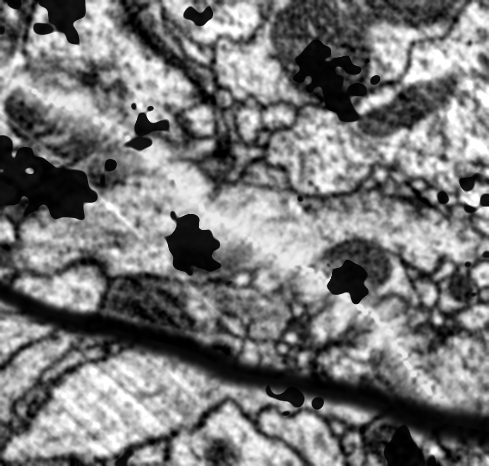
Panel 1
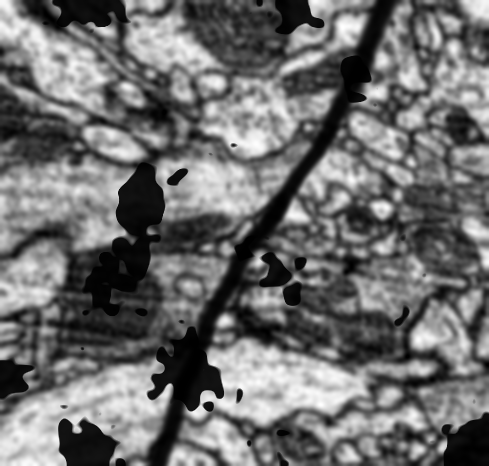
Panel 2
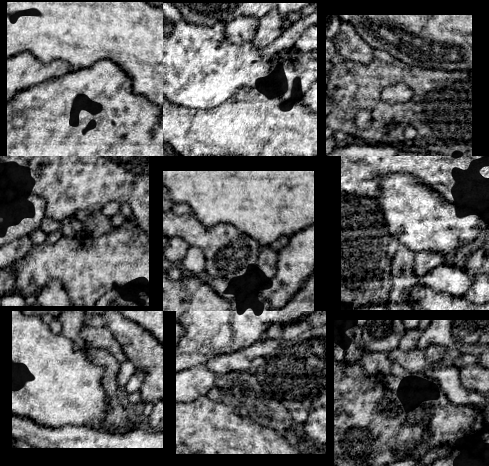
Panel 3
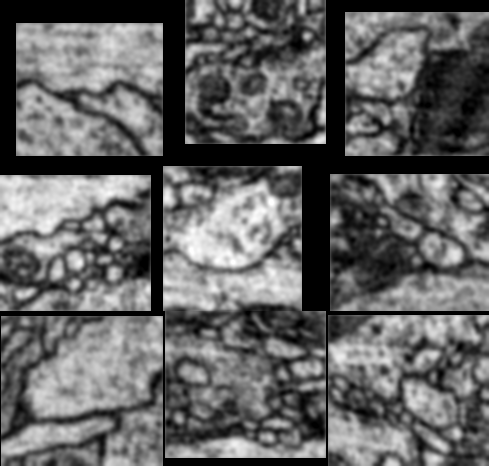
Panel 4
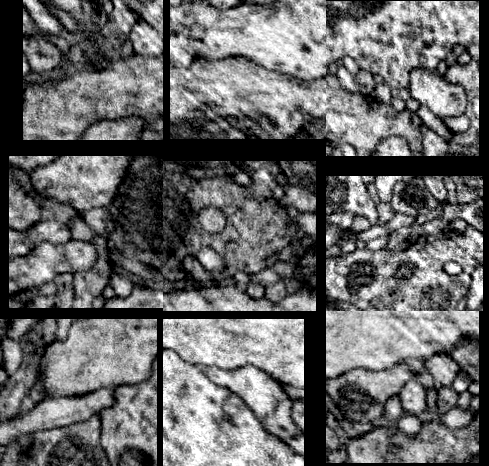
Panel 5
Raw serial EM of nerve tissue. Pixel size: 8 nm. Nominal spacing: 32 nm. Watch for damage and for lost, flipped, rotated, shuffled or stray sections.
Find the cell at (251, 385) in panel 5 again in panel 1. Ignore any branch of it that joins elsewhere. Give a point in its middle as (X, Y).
(305, 432)

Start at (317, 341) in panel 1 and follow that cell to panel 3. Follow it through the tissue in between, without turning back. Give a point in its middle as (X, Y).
(474, 377)

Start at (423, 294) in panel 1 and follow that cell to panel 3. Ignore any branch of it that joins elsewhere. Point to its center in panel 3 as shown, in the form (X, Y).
(410, 341)

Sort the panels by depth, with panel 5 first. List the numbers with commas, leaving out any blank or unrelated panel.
5, 4, 3, 2, 1

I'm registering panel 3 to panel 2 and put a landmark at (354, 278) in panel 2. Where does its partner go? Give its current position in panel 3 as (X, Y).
(378, 391)

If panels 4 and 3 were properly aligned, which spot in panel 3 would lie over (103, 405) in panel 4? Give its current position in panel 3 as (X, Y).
(17, 405)

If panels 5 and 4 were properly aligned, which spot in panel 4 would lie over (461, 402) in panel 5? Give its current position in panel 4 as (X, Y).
(115, 261)

